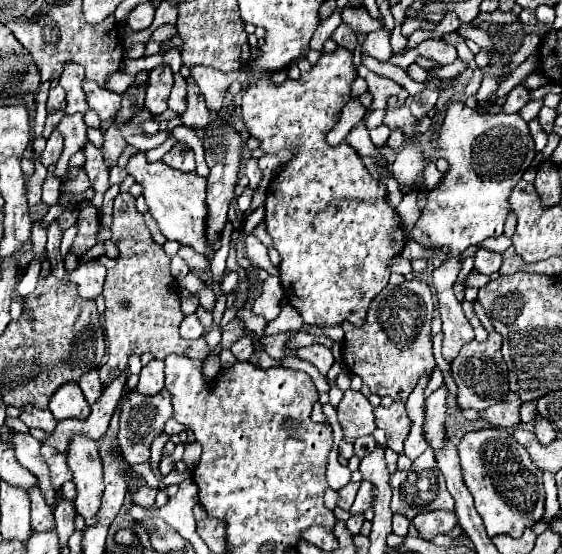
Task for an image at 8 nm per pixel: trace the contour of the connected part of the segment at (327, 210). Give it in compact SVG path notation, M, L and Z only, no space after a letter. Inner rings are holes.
M336 48L334 52L324 52L312 70L300 74L298 80L284 80L276 86L268 76L260 76L248 84L242 96L242 118L248 134L260 140L260 150L264 154L288 150L294 156L290 162L282 164L280 174L272 186L268 186L264 224L282 258L280 280L288 302L300 312L304 322L318 326L340 324L344 320L362 326L370 300L388 284L390 260L404 248L402 222L396 210L386 206L384 186L372 178L358 152L346 140L338 146L330 146L326 142L326 134L334 128L344 104L352 98L350 86L356 76L352 52Z

